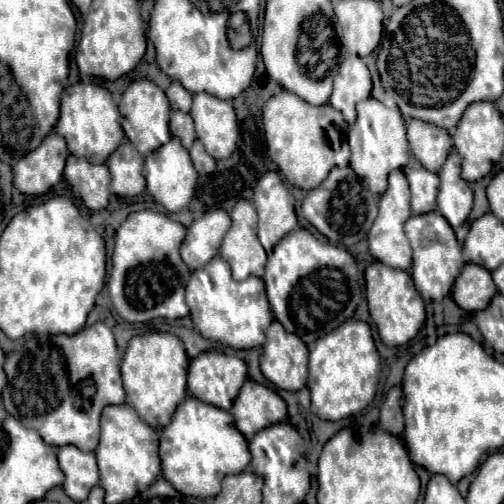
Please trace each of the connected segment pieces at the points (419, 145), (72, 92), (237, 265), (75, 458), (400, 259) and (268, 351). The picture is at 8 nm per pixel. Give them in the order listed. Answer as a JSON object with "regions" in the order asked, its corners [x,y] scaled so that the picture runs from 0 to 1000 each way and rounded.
{"regions":[[[[806,236],[806,256],[810,256],[810,280],[813,280],[813,300],[817,308],[845,331],[849,339],[869,339],[893,296],[897,296],[897,276],[881,256],[869,256],[853,244],[825,240],[825,236]]],[[[151,165],[127,177],[111,264],[131,276],[141,308],[167,312],[171,319],[183,319],[183,323],[206,323],[246,280],[238,224],[218,181],[187,165]]],[[[472,399],[456,419],[460,450],[448,462],[437,510],[444,510],[460,534],[464,554],[488,554],[496,546],[520,550],[528,526],[528,498],[508,470],[508,415],[496,399]]],[[[147,883],[115,891],[115,923],[127,935],[127,974],[151,998],[167,994],[183,966],[194,962],[194,923],[190,903],[159,895]]],[[[778,339],[770,351],[770,375],[754,391],[750,407],[750,431],[730,458],[730,486],[734,486],[734,506],[750,514],[762,526],[778,526],[782,534],[813,534],[817,530],[817,494],[810,486],[810,474],[802,466],[802,442],[813,431],[813,375],[810,375],[810,355],[798,339]]],[[[540,637],[528,657],[516,728],[524,748],[548,768],[591,776],[611,748],[611,688],[552,637]]]]}

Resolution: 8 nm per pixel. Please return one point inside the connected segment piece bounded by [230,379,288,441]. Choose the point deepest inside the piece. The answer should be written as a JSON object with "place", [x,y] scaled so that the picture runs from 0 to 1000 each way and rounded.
{"place":[508,808]}

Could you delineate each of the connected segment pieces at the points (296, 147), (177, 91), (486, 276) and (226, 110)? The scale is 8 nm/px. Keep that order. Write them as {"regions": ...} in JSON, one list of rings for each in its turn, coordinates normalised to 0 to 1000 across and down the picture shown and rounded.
{"regions":[[[[560,181],[544,192],[536,192],[520,216],[520,240],[524,240],[524,268],[528,268],[528,288],[532,288],[532,308],[536,315],[552,327],[556,343],[567,351],[571,363],[603,375],[603,379],[615,379],[615,375],[627,375],[627,367],[635,367],[635,359],[643,359],[643,351],[651,351],[655,335],[665,331],[683,331],[692,323],[694,294],[688,284],[687,270],[679,266],[683,256],[683,232],[671,224],[651,224],[659,232],[635,232],[635,216],[627,216],[623,208],[611,208],[603,196],[595,196],[591,188],[575,185],[575,181]]],[[[341,161],[341,169],[329,177],[329,192],[337,196],[337,212],[349,220],[365,220],[373,224],[377,220],[377,208],[381,208],[381,188],[353,165],[353,161]]],[[[929,522],[917,534],[917,542],[905,554],[905,565],[897,573],[901,597],[921,617],[964,613],[980,585],[984,585],[984,565],[976,558],[972,538],[952,526],[937,526],[937,522]]],[[[389,185],[377,220],[389,268],[425,315],[448,315],[468,296],[472,236],[456,200],[429,196],[413,185]]]]}

